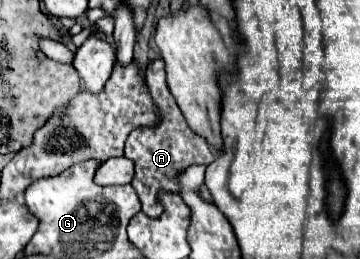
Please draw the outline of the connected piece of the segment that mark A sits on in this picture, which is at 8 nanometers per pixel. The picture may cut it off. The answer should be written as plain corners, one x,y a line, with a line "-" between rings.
157,59
150,63
150,82
146,82
146,84
148,84
148,88
150,88
150,94
152,94
156,106
160,108
162,122
160,122
156,128
138,128
138,130
132,130
130,136
128,136
128,140
126,140
124,156
130,158
130,160
134,160
134,164
136,164
136,174
134,174
132,186
136,188
136,192
138,192
138,196
140,196
142,212
148,214
150,218
158,218
158,216
164,212
162,202
160,202
160,198
158,198
160,192
180,194
178,174
180,174
184,168
192,166
192,164
210,164
210,162
216,158
216,152
212,154
212,148
206,144
206,140
200,138
200,136
196,136
196,134
188,128
184,116
182,116
182,112
180,112
180,108
178,108
178,104
176,104
176,100
174,100
174,96
172,96
168,84
166,84
166,70
164,70
164,61
162,59

